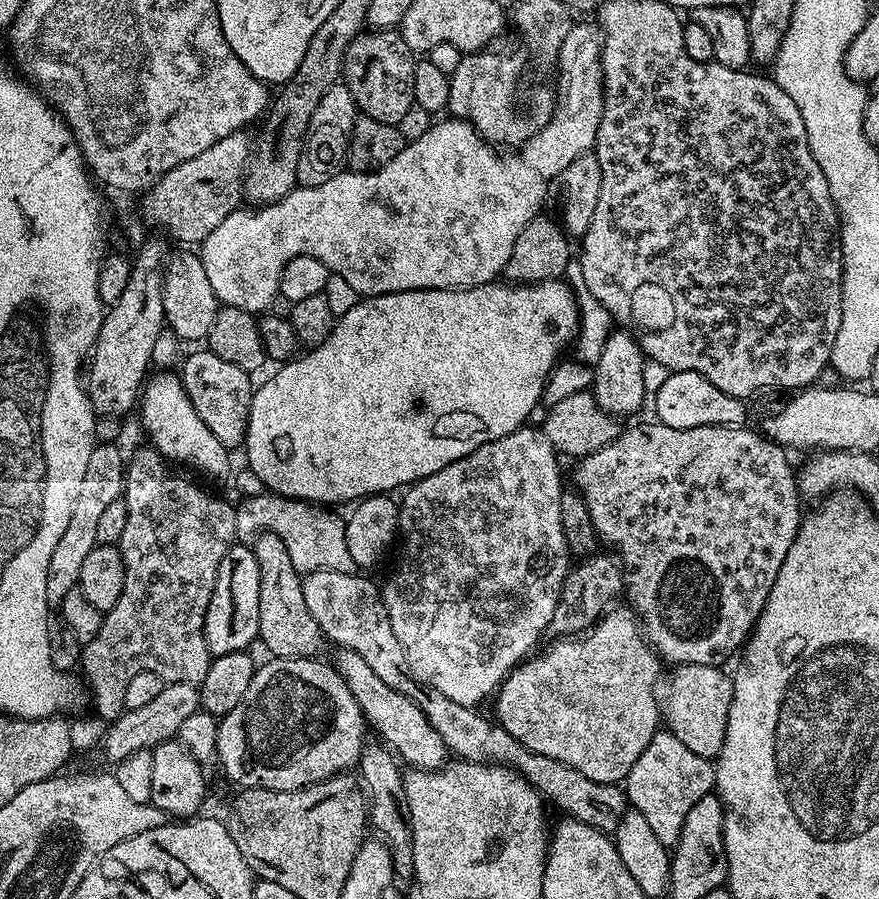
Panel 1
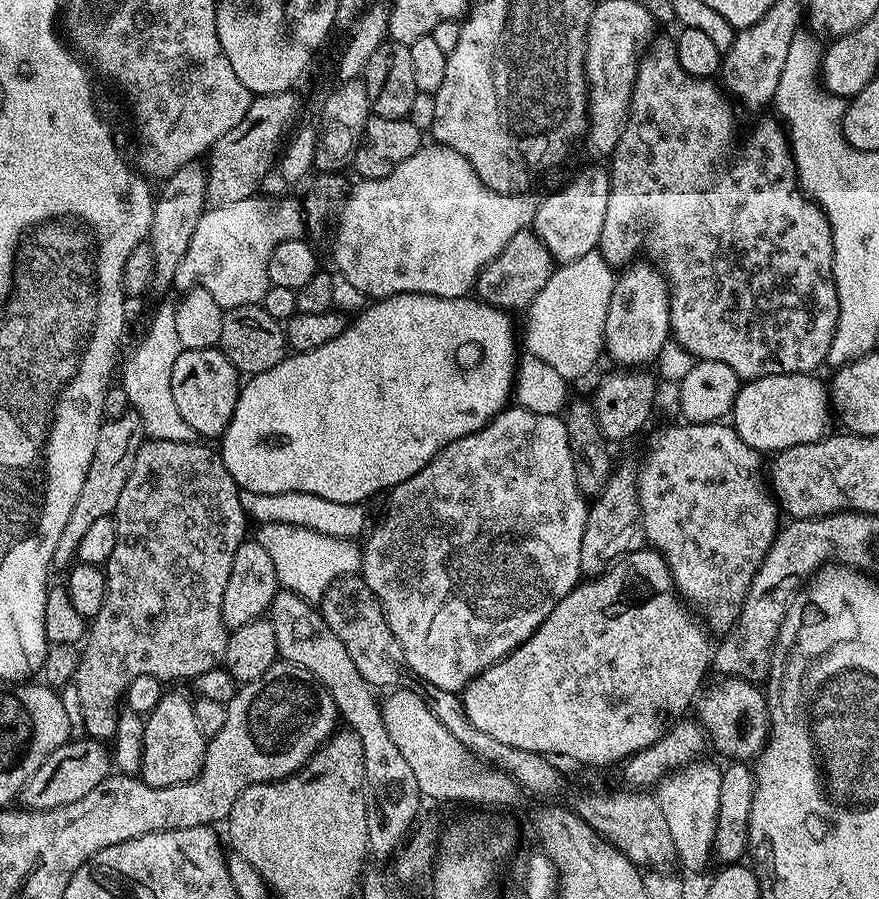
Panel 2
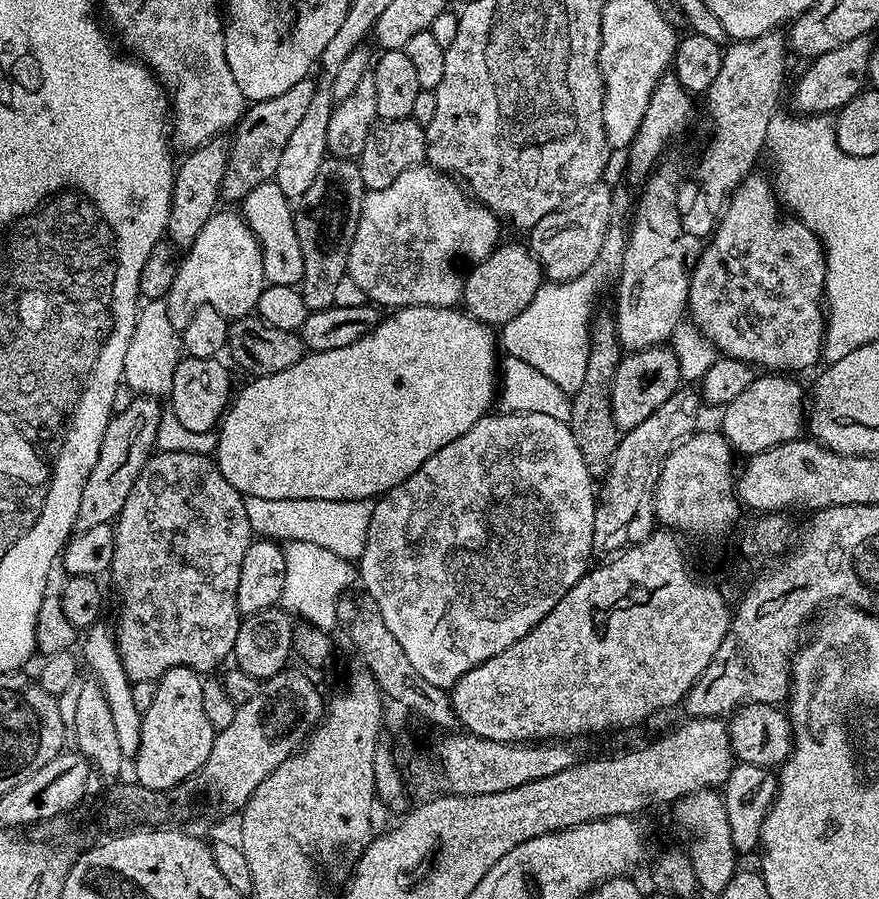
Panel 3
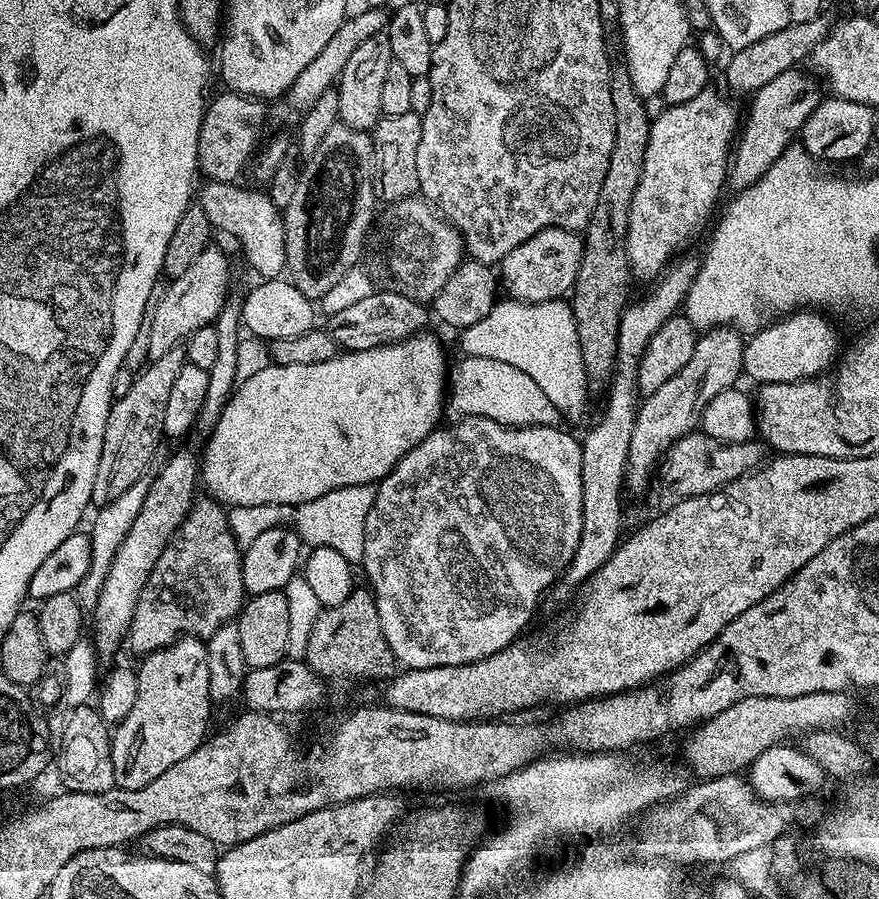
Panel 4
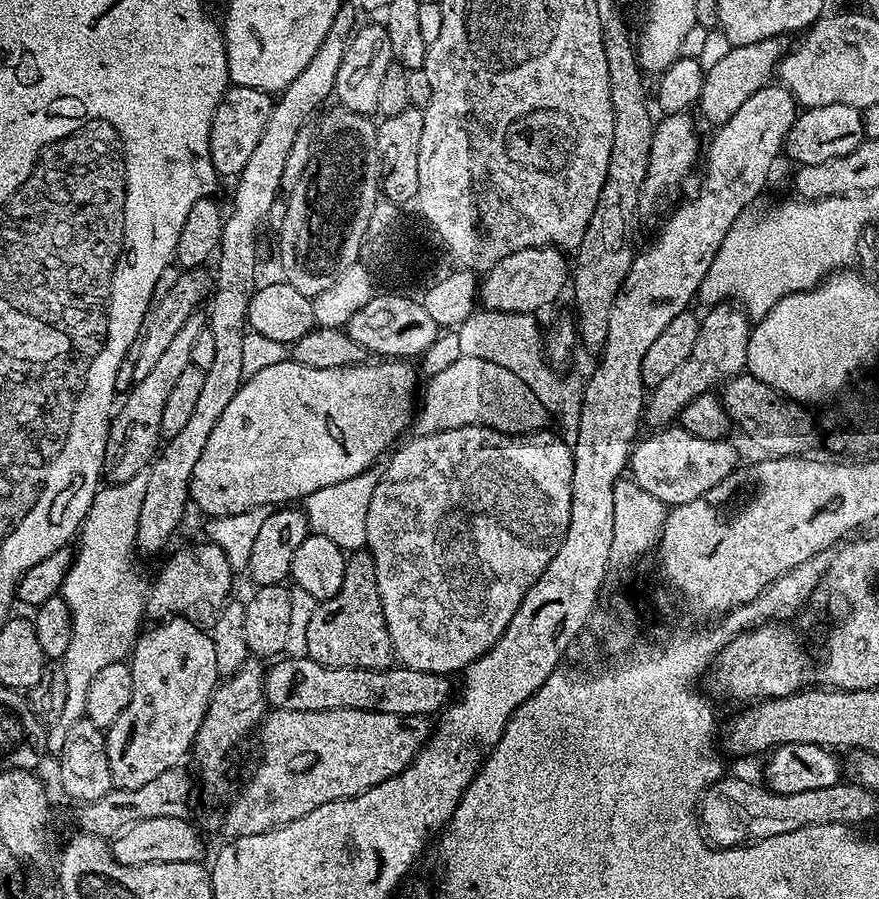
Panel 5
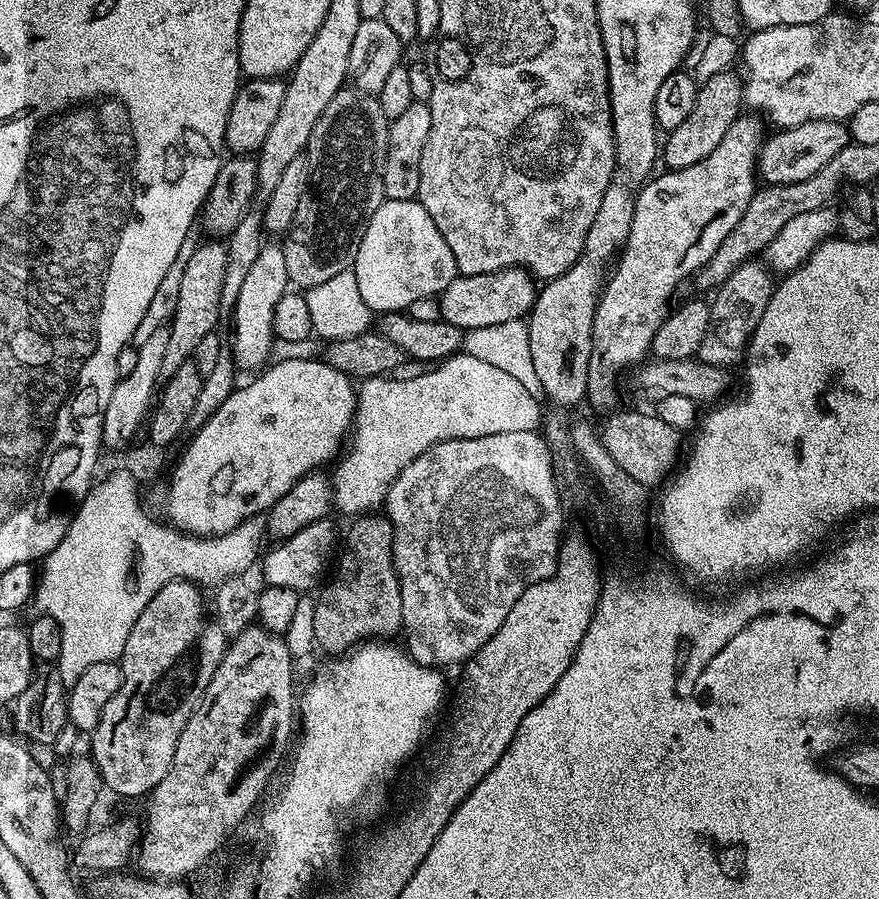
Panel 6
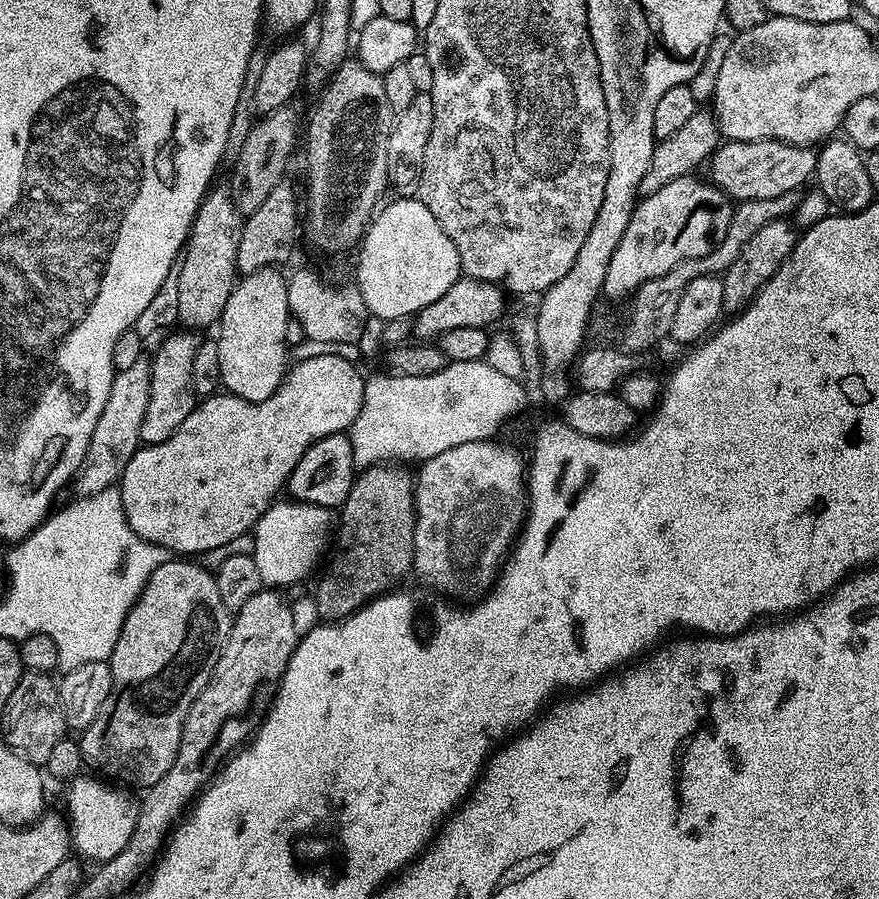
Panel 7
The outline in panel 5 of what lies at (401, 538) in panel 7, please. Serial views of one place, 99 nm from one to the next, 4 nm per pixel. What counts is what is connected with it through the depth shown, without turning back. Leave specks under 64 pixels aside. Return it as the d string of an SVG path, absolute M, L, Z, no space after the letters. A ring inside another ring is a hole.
M356 550L344 561L344 577L338 594L328 600L317 603L314 615L310 618L310 626L306 629L307 657L324 664L328 668L362 667L387 669L393 663L392 638L388 629L388 622L384 617L384 607L378 578L376 577L375 560L368 550Z

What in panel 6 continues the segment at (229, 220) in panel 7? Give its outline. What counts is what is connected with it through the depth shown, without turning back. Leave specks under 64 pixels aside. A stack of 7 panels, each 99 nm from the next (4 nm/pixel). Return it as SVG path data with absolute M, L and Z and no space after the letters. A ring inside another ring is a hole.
M216 238L205 239L191 255L179 285L176 312L167 325L170 342L166 342L166 354L162 358L161 381L168 381L174 374L174 370L178 370L178 366L189 363L194 350L198 350L202 338L206 338L206 334L217 331L216 323L222 315L220 303L222 286L226 278L227 257L227 243Z

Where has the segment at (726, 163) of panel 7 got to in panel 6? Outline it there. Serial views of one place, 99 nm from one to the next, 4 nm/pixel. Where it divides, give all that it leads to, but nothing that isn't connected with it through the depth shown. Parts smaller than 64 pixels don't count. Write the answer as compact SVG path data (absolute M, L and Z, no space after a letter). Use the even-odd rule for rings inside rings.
M811 120L773 133L760 145L758 176L765 185L802 182L802 178L818 174L818 170L822 170L822 166L826 166L834 154L841 152L850 143L847 123L839 120Z

